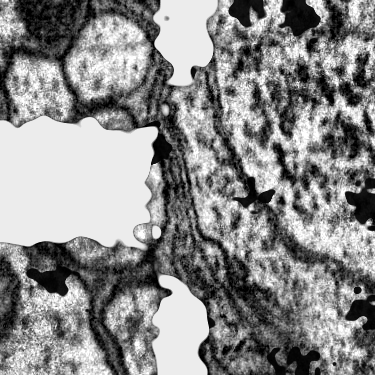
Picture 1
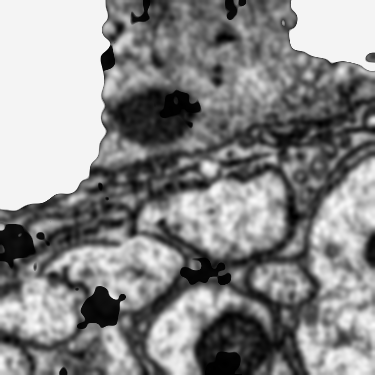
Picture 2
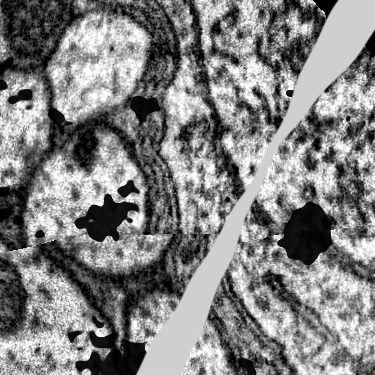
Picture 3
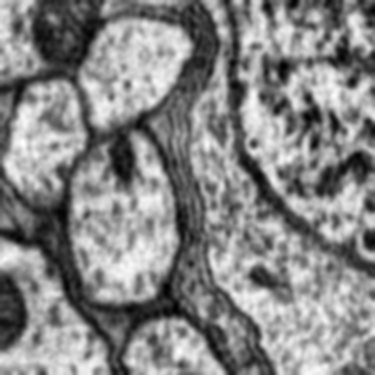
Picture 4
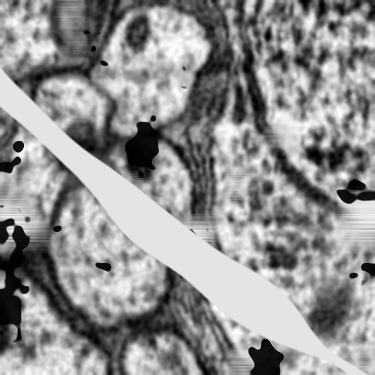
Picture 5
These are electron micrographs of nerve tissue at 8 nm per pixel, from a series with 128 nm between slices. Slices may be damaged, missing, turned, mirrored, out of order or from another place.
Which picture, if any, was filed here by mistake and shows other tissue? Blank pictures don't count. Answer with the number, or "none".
2

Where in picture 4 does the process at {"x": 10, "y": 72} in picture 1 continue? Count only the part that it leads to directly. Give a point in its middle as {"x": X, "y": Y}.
{"x": 47, "y": 133}

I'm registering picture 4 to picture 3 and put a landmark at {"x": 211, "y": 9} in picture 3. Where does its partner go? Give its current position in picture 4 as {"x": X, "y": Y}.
{"x": 239, "y": 4}

